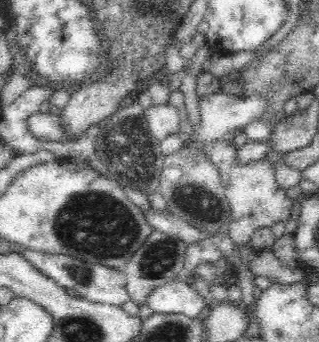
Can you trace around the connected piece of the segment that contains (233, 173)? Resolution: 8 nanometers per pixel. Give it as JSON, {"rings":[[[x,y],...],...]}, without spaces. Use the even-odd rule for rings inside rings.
{"rings":[[[227,138],[215,141],[204,148],[203,154],[210,158],[210,161],[218,168],[223,186],[226,190],[226,197],[230,204],[231,225],[228,234],[234,244],[245,244],[250,242],[251,234],[277,221],[286,221],[290,215],[294,215],[296,201],[289,199],[285,195],[285,190],[280,189],[275,181],[275,166],[269,159],[251,161],[246,165],[237,165],[237,146],[229,145]]]}

